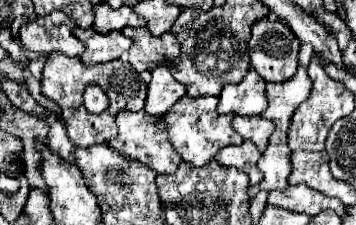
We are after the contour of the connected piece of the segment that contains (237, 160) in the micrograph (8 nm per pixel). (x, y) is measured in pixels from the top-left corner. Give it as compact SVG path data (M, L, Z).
M244 140L244 144L240 144L240 146L226 146L222 152L218 152L216 160L222 166L236 166L236 168L244 170L250 176L252 184L260 184L262 172L256 166L260 156L262 156L262 152L250 140Z

